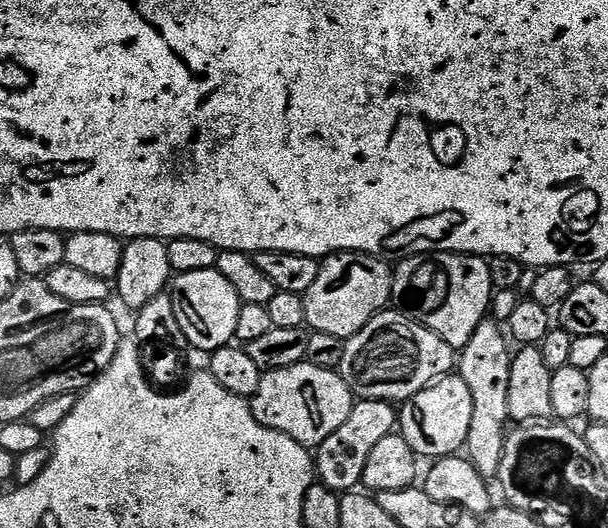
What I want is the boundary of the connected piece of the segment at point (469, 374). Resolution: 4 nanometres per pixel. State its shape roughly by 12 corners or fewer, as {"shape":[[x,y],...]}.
{"shape":[[479,323],[457,356],[473,394],[465,455],[498,477],[509,431],[513,348]]}

